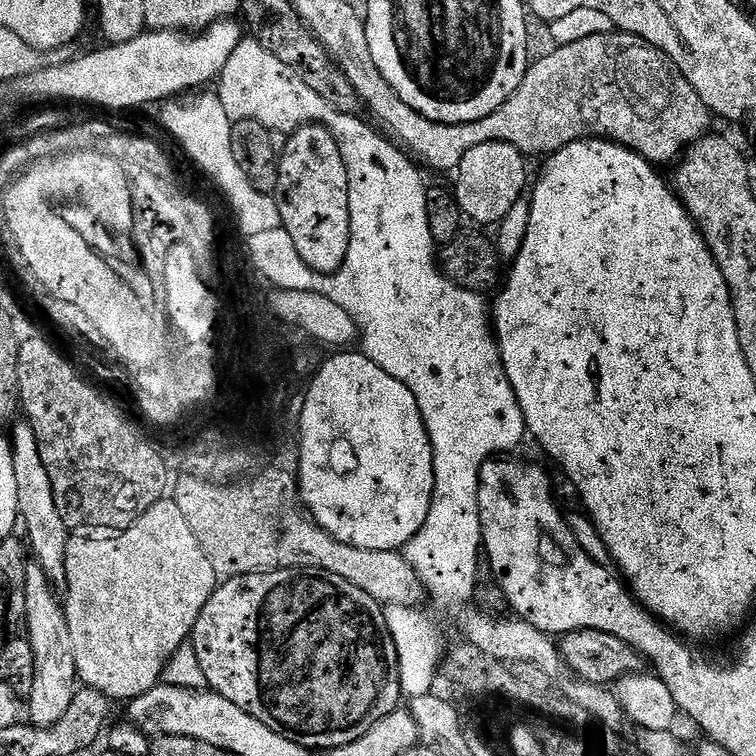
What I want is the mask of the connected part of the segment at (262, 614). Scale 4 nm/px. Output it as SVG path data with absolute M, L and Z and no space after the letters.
M291 568L290 570L263 572L249 576L233 576L225 579L212 595L212 600L200 615L192 631L190 647L196 653L200 669L204 671L207 687L211 691L234 702L234 706L238 706L238 710L246 710L246 714L250 714L254 718L258 718L258 722L270 726L270 730L298 742L302 747L327 750L346 746L350 742L362 738L362 734L366 734L366 730L370 730L370 726L382 722L382 718L386 718L391 712L397 711L401 707L400 659L386 624L384 628L383 611L385 612L385 609L380 601L374 599L370 594L366 594L366 590L358 590L358 586L354 586L354 582L346 582L346 578L338 578L338 574L330 574L322 570Z

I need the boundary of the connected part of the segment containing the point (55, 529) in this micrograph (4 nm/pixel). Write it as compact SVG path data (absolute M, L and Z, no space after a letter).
M27 422L20 423L10 432L14 479L18 486L19 519L22 521L22 528L28 531L26 540L35 563L36 560L38 562L37 567L49 581L62 582L65 578L66 546L69 544L71 531L66 522L62 522L62 514L58 514L58 506L54 502L54 486L50 486L50 474L46 474L46 466L42 462L32 425Z

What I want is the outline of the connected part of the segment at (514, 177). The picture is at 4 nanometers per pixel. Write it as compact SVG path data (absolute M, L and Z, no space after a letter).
M499 140L498 142L482 142L482 146L474 146L474 150L466 150L466 158L462 158L460 167L454 173L456 188L454 195L461 213L468 216L476 224L499 225L510 214L510 206L521 203L520 196L529 187L528 168L524 153Z

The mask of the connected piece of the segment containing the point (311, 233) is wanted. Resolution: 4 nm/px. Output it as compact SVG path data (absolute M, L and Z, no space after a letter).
M305 124L303 128L299 128L297 132L288 136L288 144L284 147L283 152L279 153L280 158L280 177L278 178L278 201L281 210L282 226L288 231L288 238L291 247L298 250L301 265L305 269L311 270L316 274L335 274L342 266L342 262L348 253L350 246L350 206L348 205L348 175L346 174L346 162L342 162L342 150L338 150L338 142L334 142L334 138L325 128L321 128L318 124Z

